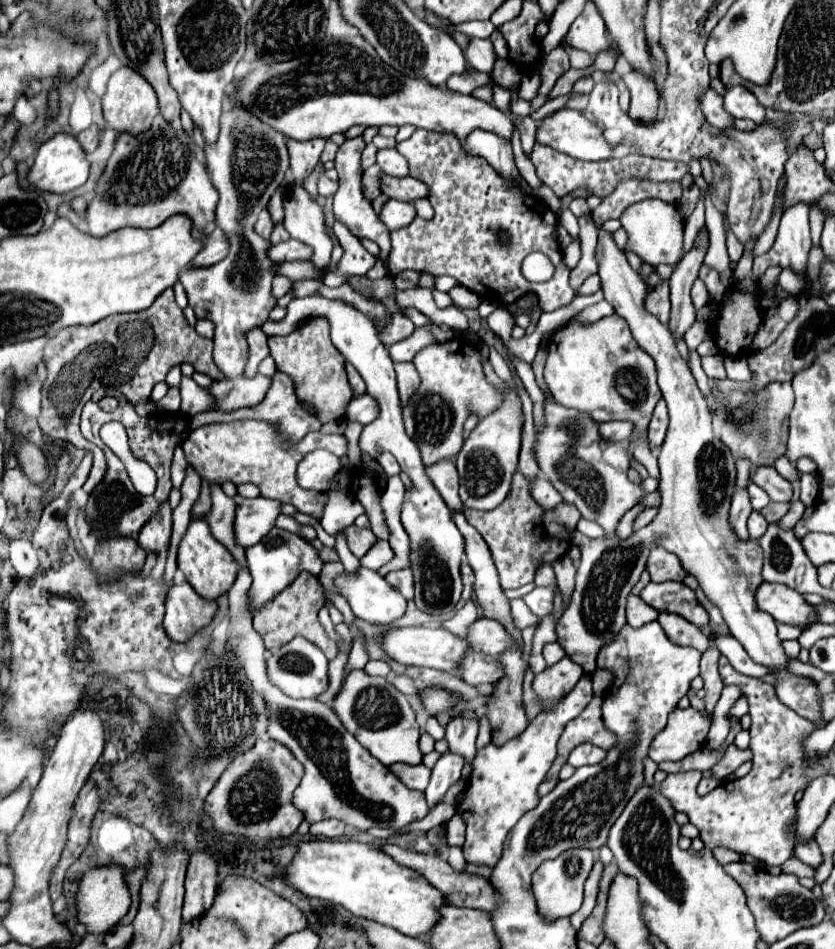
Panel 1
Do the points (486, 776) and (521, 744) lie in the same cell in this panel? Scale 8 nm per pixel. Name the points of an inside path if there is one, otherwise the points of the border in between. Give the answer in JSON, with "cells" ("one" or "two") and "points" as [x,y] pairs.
{"cells":"one","points":[[504,763]]}

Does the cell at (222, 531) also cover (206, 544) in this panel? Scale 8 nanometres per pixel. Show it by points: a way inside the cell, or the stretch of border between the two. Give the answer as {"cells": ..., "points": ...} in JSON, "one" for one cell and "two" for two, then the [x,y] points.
{"cells":"two","points":[[202,518],[208,524],[212,535],[222,545],[225,545],[229,552],[232,552],[240,567]]}

